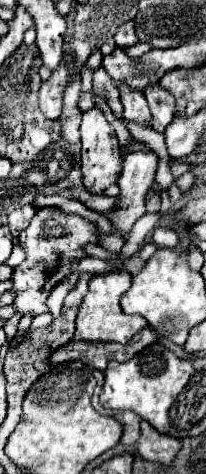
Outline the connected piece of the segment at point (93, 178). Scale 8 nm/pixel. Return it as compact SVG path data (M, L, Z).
M95 105L93 109L83 113L83 121L81 121L81 171L83 171L83 185L87 187L87 191L101 195L109 185L113 185L119 177L121 171L121 157L117 153L119 141L117 135L113 131L113 127L109 125L109 121L105 119L103 111Z

